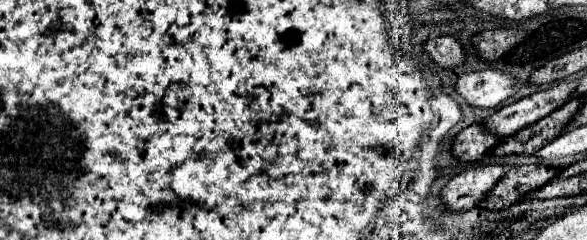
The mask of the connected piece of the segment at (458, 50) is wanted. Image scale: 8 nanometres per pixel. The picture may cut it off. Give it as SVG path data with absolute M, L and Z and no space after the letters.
M455 37L429 39L425 43L425 49L429 51L431 59L445 69L453 69L453 67L459 67L465 63L465 49Z

